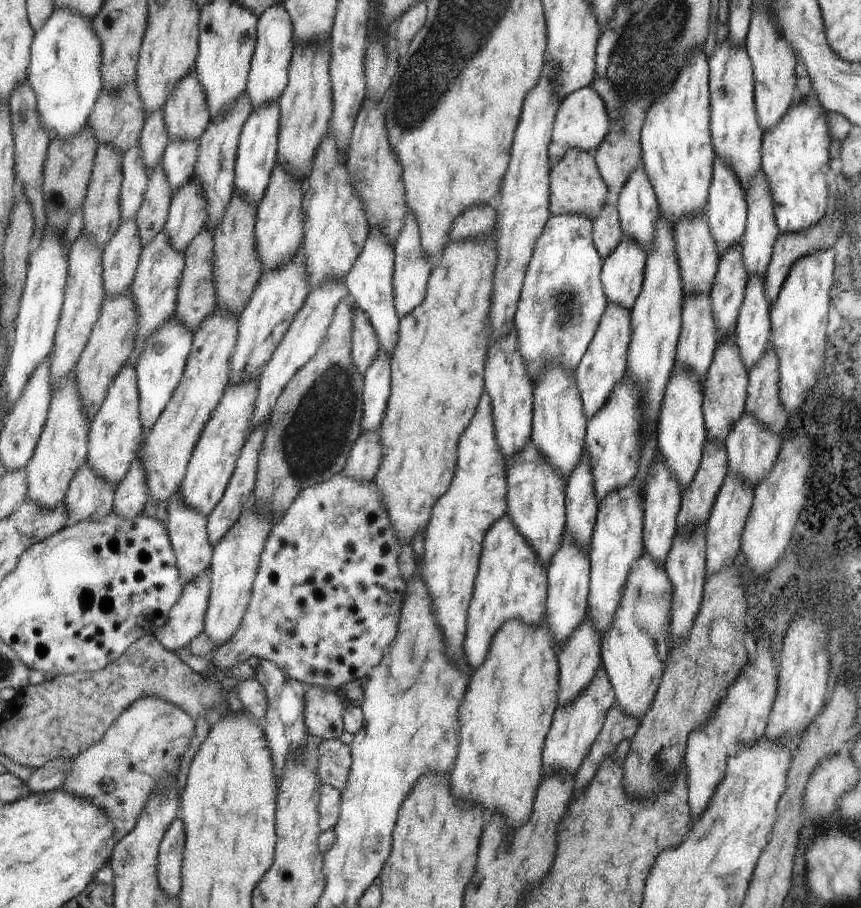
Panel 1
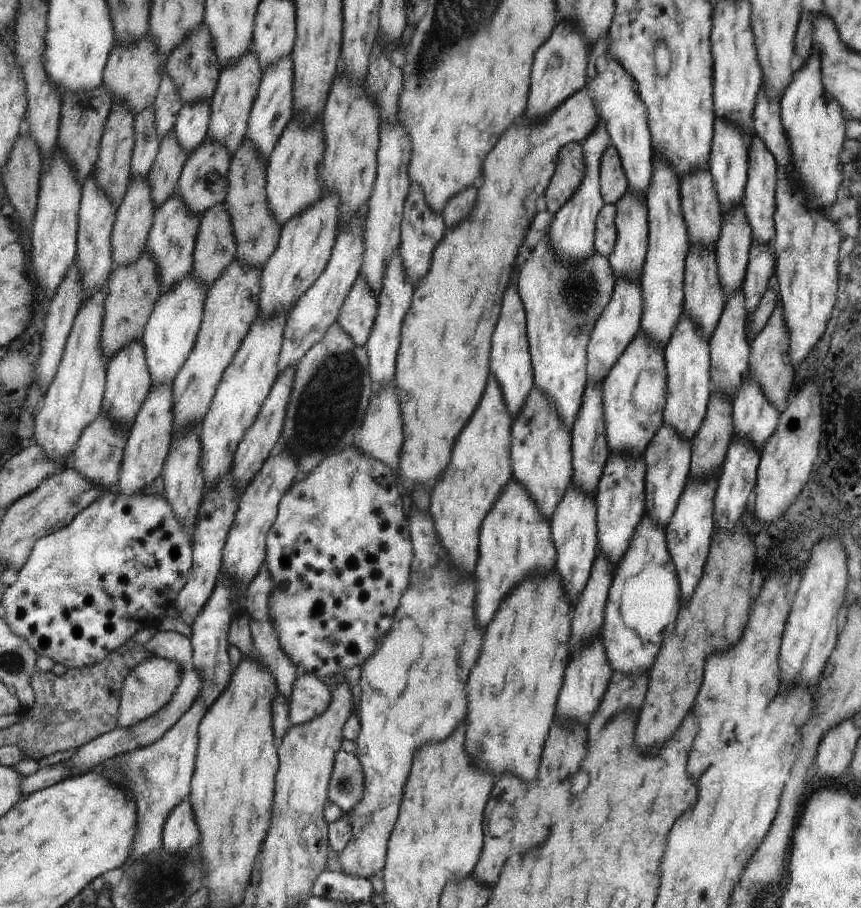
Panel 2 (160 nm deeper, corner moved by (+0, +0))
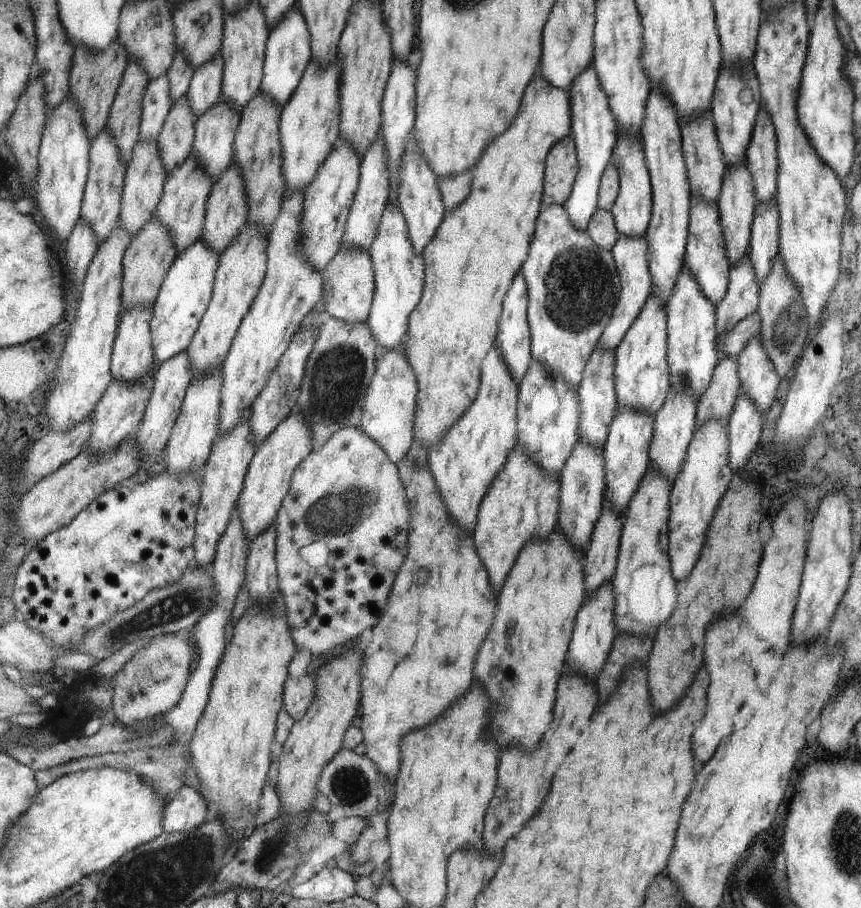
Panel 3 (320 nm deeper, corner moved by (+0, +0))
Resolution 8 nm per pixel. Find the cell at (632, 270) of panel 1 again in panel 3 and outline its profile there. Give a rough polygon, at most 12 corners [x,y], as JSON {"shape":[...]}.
{"shape":[[618,128],[618,232],[642,236],[653,187],[640,136]]}

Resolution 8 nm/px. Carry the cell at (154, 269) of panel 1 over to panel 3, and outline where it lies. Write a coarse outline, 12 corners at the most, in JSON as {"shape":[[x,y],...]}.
{"shape":[[190,154],[168,172],[156,217],[178,254],[201,239],[211,176]]}

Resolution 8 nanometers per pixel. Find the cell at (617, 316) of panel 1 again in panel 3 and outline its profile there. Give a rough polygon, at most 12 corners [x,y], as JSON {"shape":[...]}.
{"shape":[[645,235],[610,251],[621,298],[600,342],[616,348],[654,289]]}

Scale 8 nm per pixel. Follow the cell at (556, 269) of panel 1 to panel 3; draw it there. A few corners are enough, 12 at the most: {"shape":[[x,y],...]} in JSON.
{"shape":[[597,70],[569,88],[580,170],[564,204],[586,231],[618,124]]}

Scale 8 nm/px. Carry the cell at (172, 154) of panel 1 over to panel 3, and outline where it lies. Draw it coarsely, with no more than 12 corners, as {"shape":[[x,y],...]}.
{"shape":[[218,54],[193,72],[186,95],[196,116],[220,100]]}

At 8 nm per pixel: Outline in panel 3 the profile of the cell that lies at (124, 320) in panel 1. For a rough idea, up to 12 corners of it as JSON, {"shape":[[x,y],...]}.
{"shape":[[155,215],[125,252],[127,310],[152,306],[178,248]]}

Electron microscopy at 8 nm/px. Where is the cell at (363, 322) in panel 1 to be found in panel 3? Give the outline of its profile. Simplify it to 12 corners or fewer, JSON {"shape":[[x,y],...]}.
{"shape":[[342,244],[324,275],[325,314],[366,321],[375,289],[364,247]]}

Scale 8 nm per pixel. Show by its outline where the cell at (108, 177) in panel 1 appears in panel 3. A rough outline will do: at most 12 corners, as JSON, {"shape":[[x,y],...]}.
{"shape":[[130,60],[106,126],[126,165],[140,142],[149,79]]}

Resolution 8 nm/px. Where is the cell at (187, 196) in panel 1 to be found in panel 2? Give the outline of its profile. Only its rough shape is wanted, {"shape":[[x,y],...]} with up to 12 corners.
{"shape":[[206,141],[188,154],[176,192],[193,213],[226,199],[231,152]]}

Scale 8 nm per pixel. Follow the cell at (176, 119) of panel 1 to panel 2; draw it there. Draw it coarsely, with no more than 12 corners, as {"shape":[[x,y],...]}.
{"shape":[[205,20],[169,52],[183,106],[210,100],[221,64]]}

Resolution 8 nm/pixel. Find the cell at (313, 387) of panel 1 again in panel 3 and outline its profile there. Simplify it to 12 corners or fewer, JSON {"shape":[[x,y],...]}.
{"shape":[[324,314],[297,398],[315,448],[361,424],[379,342]]}

